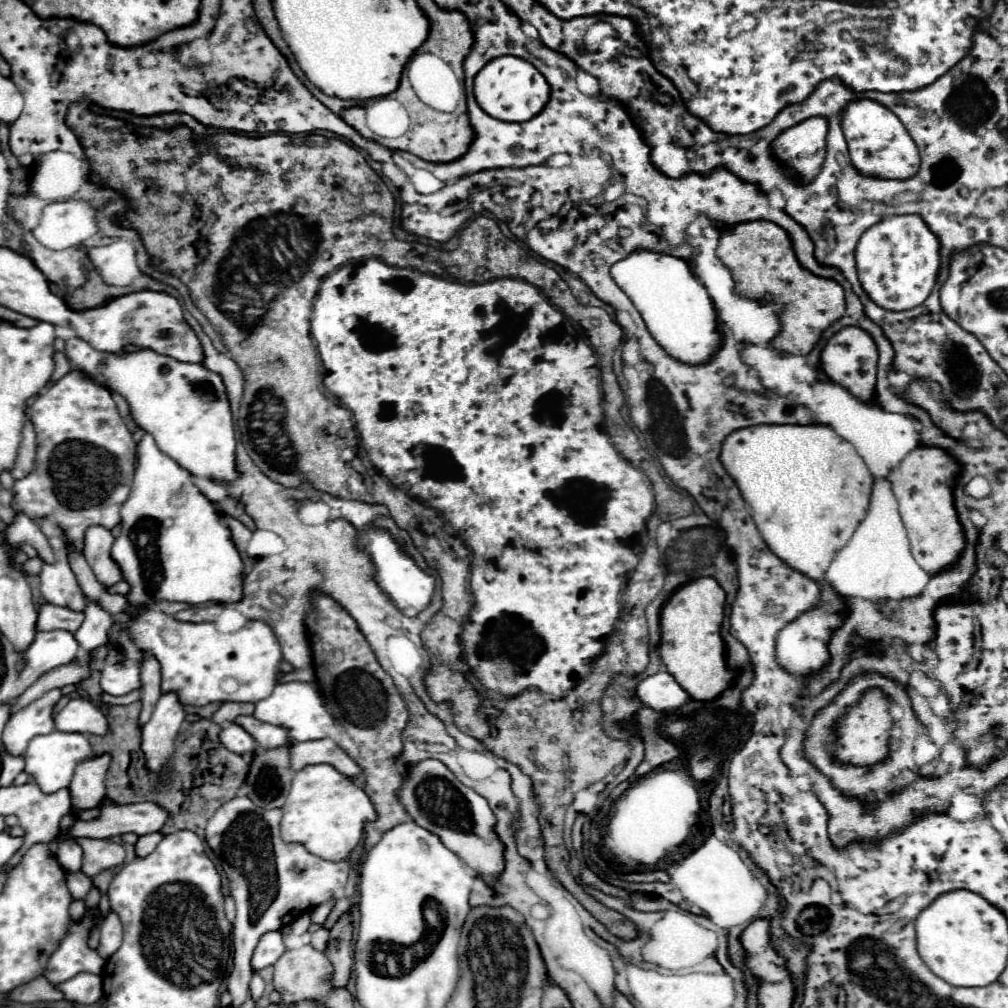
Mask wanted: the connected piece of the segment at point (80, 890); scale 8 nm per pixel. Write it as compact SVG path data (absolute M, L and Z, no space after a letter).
M67 872L65 880L67 880L67 888L75 900L83 900L85 894L89 892L89 888L93 886L93 880L83 872Z

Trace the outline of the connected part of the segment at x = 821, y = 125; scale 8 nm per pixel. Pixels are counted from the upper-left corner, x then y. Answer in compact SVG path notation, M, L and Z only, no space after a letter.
M823 117L809 118L785 130L773 142L773 154L791 166L797 180L811 182L825 158L825 136L829 122Z

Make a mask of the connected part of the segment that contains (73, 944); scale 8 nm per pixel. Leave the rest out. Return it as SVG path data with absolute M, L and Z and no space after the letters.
M89 908L89 910L85 910L81 920L69 922L69 930L67 930L65 938L47 958L47 966L43 972L43 976L53 986L73 978L79 972L91 972L91 974L103 972L105 960L87 946L91 930L99 922L101 922L99 908Z

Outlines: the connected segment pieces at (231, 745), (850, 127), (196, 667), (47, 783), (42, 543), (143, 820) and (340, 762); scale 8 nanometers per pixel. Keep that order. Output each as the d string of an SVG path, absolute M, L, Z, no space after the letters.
M227 724L221 734L219 734L221 742L225 748L229 748L231 752L235 754L253 754L257 750L257 744L255 744L255 738L251 734L247 734L241 726L237 724Z
M853 100L843 108L841 128L849 144L853 166L867 176L911 178L919 170L919 150L901 120L875 100Z
M81 552L69 554L69 564L83 588L87 600L105 608L115 622L123 626L133 642L151 652L161 664L161 690L177 692L187 706L205 706L209 702L259 702L277 684L277 666L281 662L281 648L273 630L261 620L249 620L241 630L223 634L211 622L191 624L179 622L153 608L141 608L135 616L129 614L131 604L123 594L111 594L97 582Z
M51 732L47 736L35 736L27 750L25 750L25 772L27 774L33 774L35 776L35 782L39 784L39 788L47 794L51 792L57 792L61 788L67 788L69 786L69 780L73 778L73 772L75 772L75 766L79 760L83 758L89 758L93 756L93 750L91 750L91 744L87 740L85 734L73 734L73 732Z
M19 514L11 524L7 524L3 534L5 534L5 542L7 544L13 544L13 546L17 546L17 544L31 544L39 552L41 560L53 562L53 552L49 548L49 542L45 540L45 534L25 514Z
M141 802L141 804L117 804L102 803L100 816L83 822L77 820L71 828L71 838L109 838L115 834L135 832L139 836L159 832L165 822L171 818L171 812L155 802Z
M331 738L313 740L313 742L295 742L289 748L289 756L291 756L293 770L301 770L309 764L331 764L339 772L351 778L363 776L361 766L343 748L339 748Z

